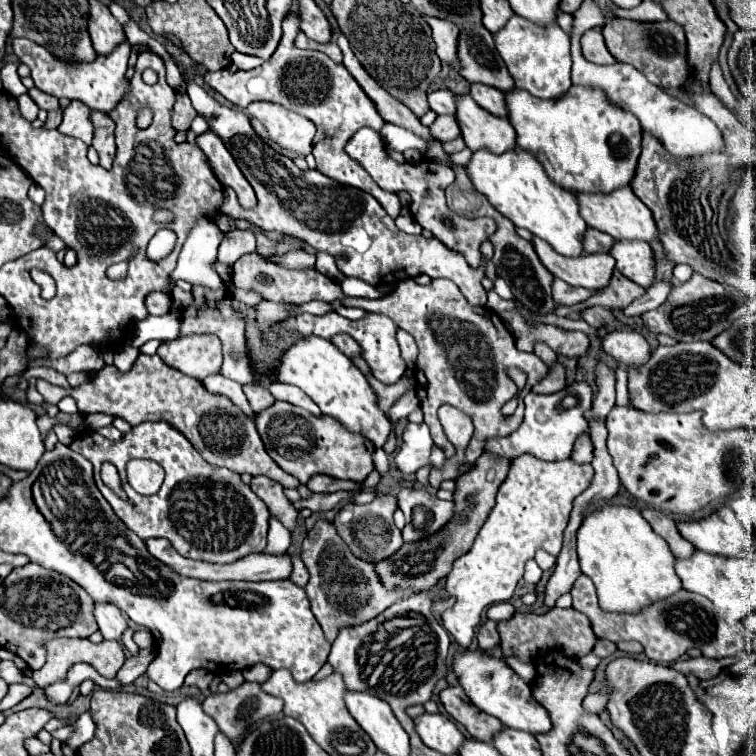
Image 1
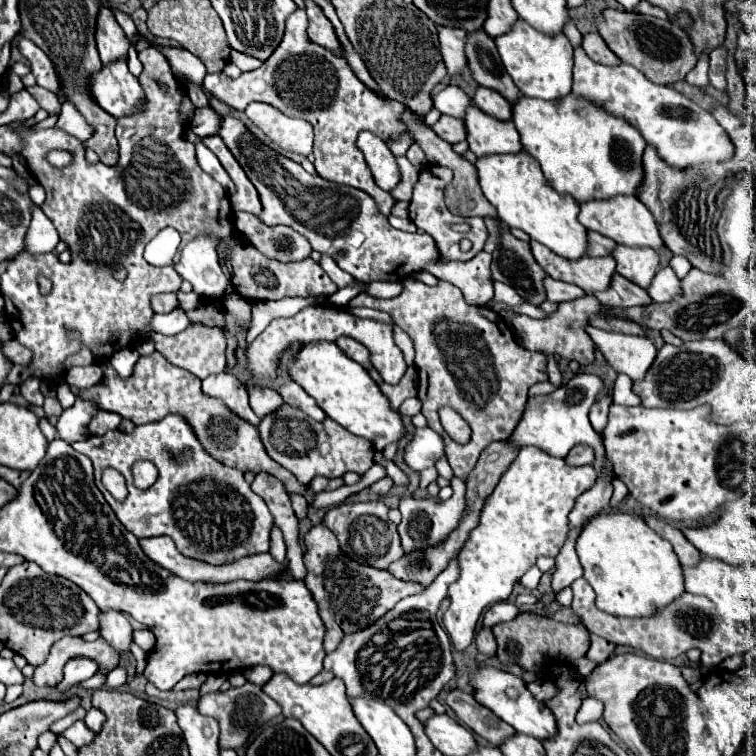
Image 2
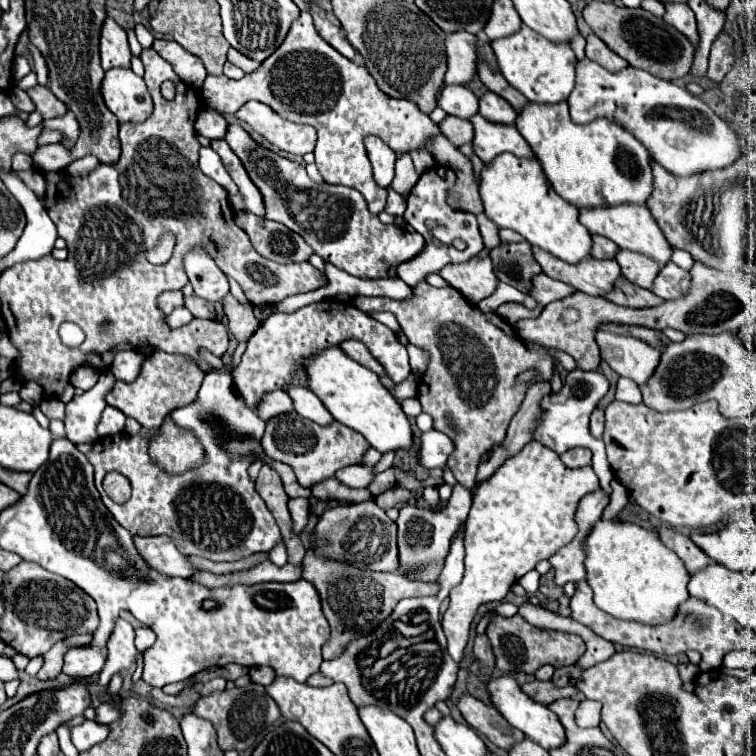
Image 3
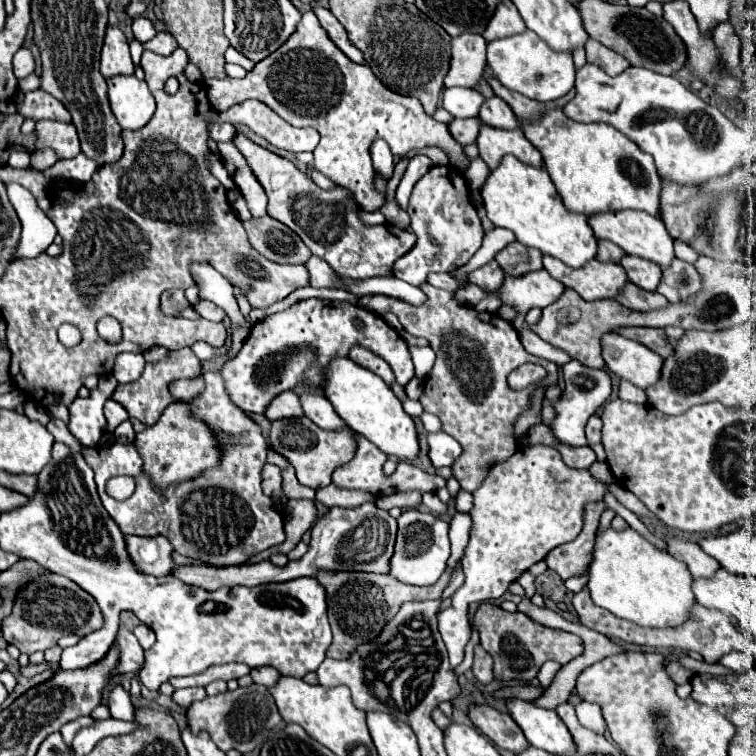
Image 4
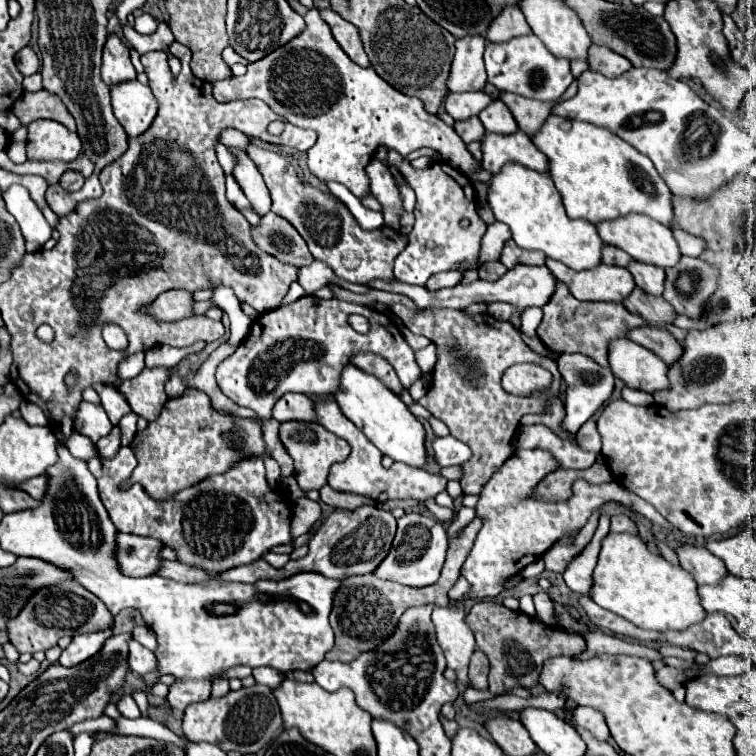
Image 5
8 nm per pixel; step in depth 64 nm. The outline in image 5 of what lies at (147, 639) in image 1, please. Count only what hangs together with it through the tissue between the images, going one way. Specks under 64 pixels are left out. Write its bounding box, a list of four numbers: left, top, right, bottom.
[132,626,158,650]

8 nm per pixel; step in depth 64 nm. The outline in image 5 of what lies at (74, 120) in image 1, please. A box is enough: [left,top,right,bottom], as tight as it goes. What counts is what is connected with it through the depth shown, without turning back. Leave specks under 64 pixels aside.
[28,120,80,160]

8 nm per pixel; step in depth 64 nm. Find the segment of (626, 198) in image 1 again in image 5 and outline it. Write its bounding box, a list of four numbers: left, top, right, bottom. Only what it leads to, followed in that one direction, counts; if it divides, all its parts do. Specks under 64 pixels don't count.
[596,214,680,268]

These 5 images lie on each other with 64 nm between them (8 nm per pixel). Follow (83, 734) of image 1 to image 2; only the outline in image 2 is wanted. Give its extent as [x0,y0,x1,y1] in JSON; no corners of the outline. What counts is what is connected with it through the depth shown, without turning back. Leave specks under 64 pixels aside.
[84,710,106,730]

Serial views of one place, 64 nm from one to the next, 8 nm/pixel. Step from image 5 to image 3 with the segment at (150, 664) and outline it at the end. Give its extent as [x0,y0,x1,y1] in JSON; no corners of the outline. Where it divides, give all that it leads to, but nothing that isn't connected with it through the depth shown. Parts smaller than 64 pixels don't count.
[98,618,138,686]

